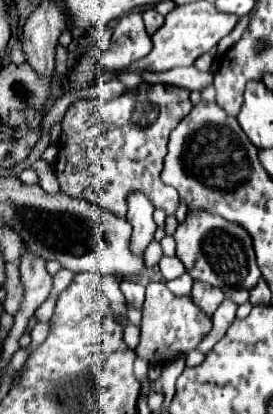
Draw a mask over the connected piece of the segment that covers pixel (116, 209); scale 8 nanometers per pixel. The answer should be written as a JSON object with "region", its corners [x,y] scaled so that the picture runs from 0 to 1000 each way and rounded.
{"region":[[[630,203],[505,208],[505,217],[469,217],[440,237],[396,246],[366,237],[271,246],[227,290],[227,329],[212,338],[212,377],[198,391],[198,415],[220,440],[220,464],[396,502],[432,527],[462,527],[469,473],[491,464],[520,464],[564,493],[564,502],[593,502],[608,522],[630,522],[659,493],[652,464],[586,435],[586,415],[593,415],[593,386],[608,377],[615,329],[674,290],[674,280],[696,275],[696,261],[703,261],[696,217]]]}

